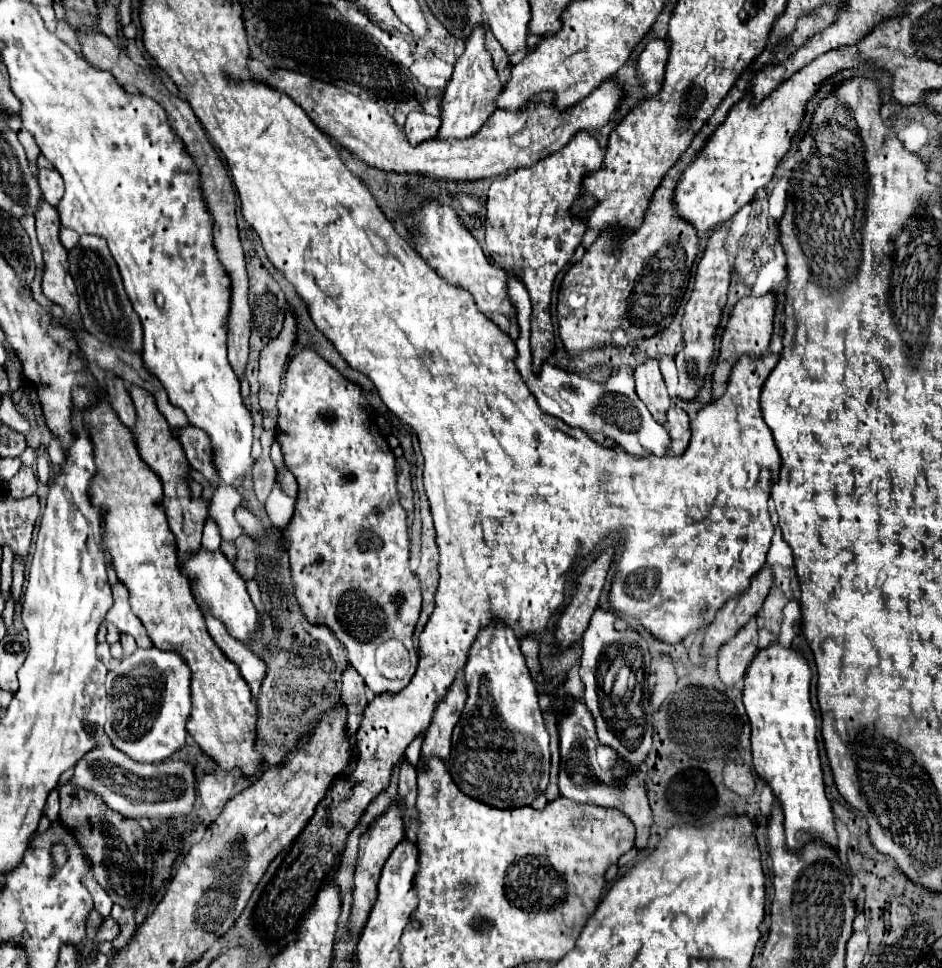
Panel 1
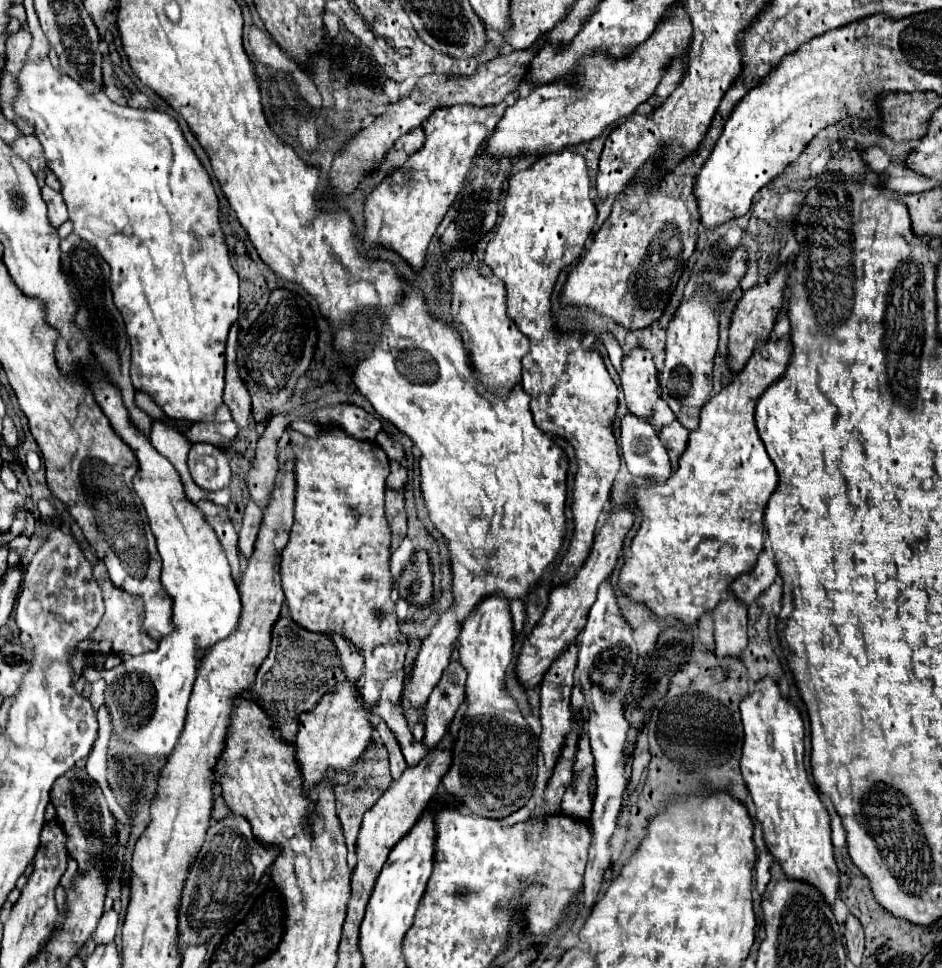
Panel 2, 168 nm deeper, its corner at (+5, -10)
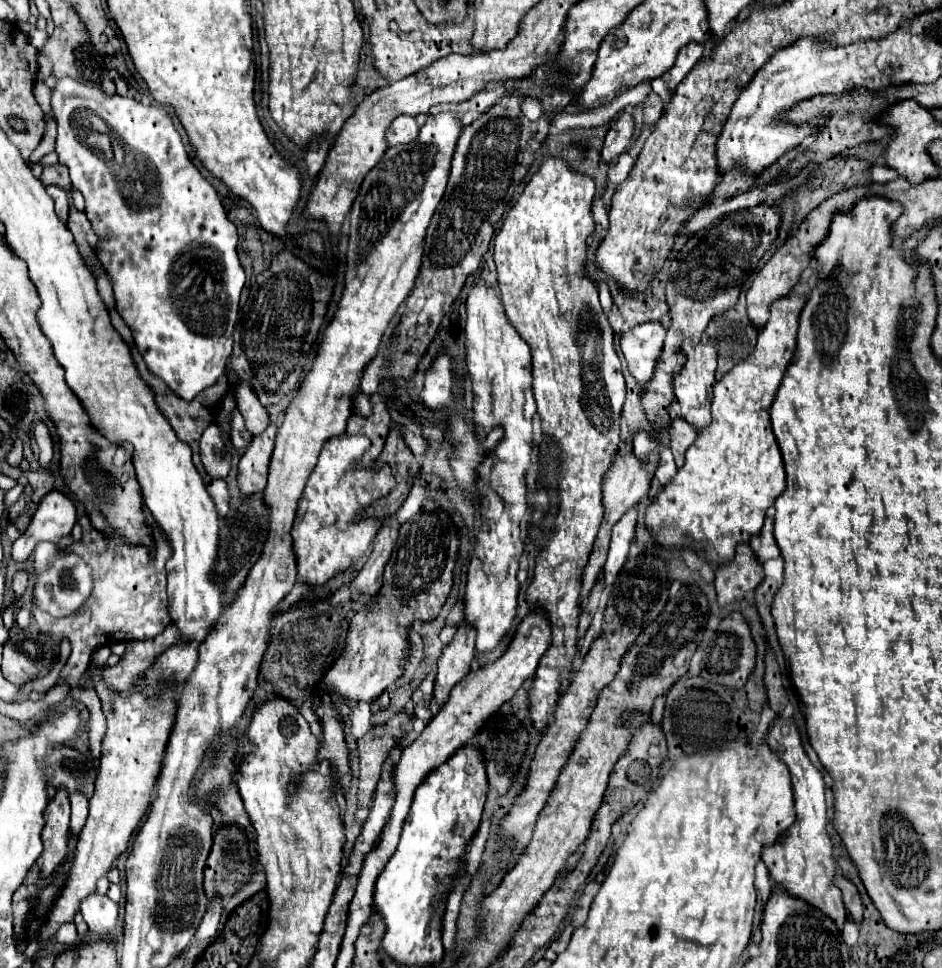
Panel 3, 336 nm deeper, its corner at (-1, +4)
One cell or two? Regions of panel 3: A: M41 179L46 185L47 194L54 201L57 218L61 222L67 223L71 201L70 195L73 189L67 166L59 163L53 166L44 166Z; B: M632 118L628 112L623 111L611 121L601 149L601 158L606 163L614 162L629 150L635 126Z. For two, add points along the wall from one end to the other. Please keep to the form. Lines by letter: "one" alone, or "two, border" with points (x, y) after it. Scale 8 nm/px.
A: two, border (46, 185), (57, 185), (69, 196)
B: one

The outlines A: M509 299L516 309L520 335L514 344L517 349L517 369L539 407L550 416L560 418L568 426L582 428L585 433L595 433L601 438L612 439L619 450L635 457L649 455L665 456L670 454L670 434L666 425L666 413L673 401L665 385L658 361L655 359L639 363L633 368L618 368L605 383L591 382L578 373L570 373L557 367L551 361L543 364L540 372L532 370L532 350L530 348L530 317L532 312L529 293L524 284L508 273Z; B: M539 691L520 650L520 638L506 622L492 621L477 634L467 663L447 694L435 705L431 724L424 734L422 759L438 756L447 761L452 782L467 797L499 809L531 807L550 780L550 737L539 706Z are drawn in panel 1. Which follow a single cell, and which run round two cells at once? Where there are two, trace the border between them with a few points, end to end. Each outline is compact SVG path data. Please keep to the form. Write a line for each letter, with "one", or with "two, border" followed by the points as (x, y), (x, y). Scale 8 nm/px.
A: two, border (633, 368), (631, 371), (636, 394), (646, 409), (661, 424), (665, 425)
B: two, border (462, 673), (467, 697), (451, 733), (451, 746), (447, 760)

